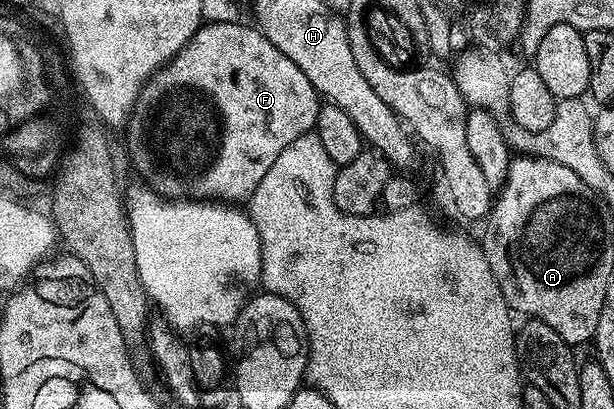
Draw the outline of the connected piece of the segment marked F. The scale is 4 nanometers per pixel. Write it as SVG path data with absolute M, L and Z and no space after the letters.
M236 20L202 24L172 61L146 81L133 106L127 122L129 153L134 167L146 177L142 178L162 198L248 202L283 147L295 143L299 135L314 132L319 108L316 87L260 29L237 24Z

